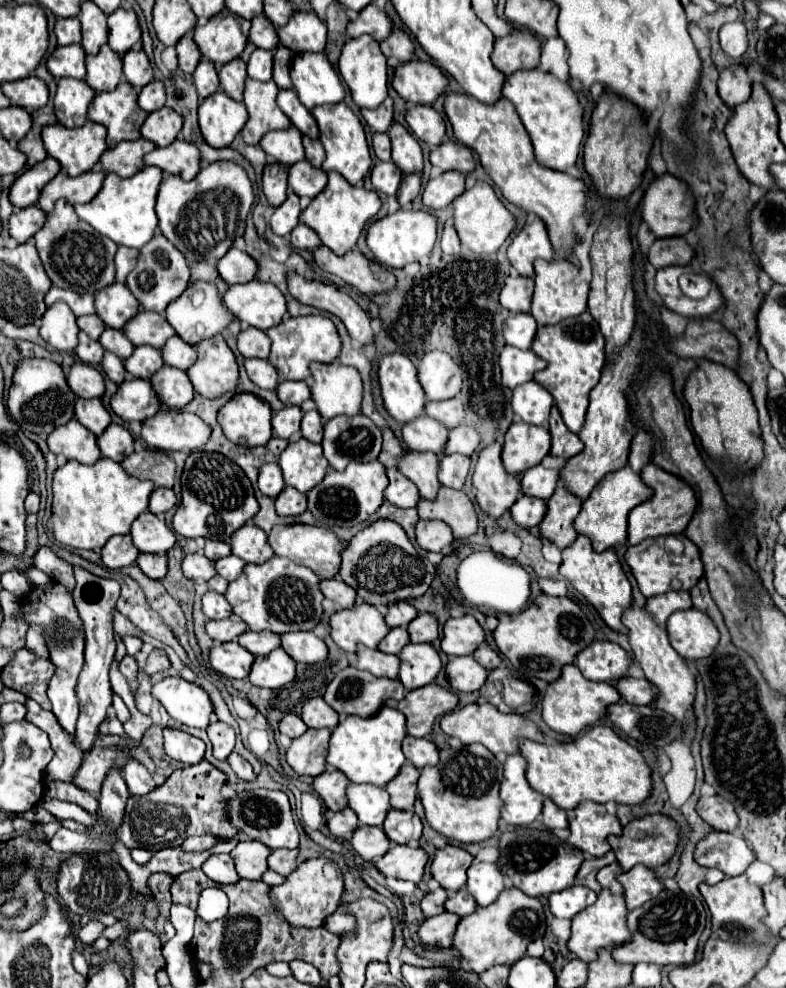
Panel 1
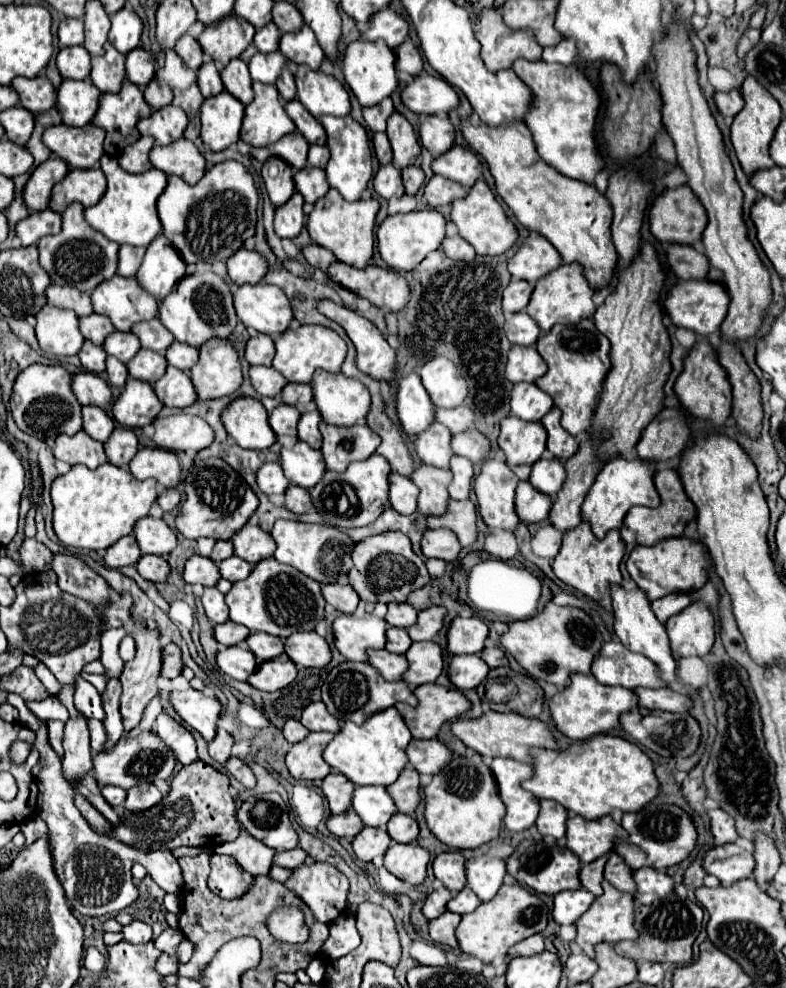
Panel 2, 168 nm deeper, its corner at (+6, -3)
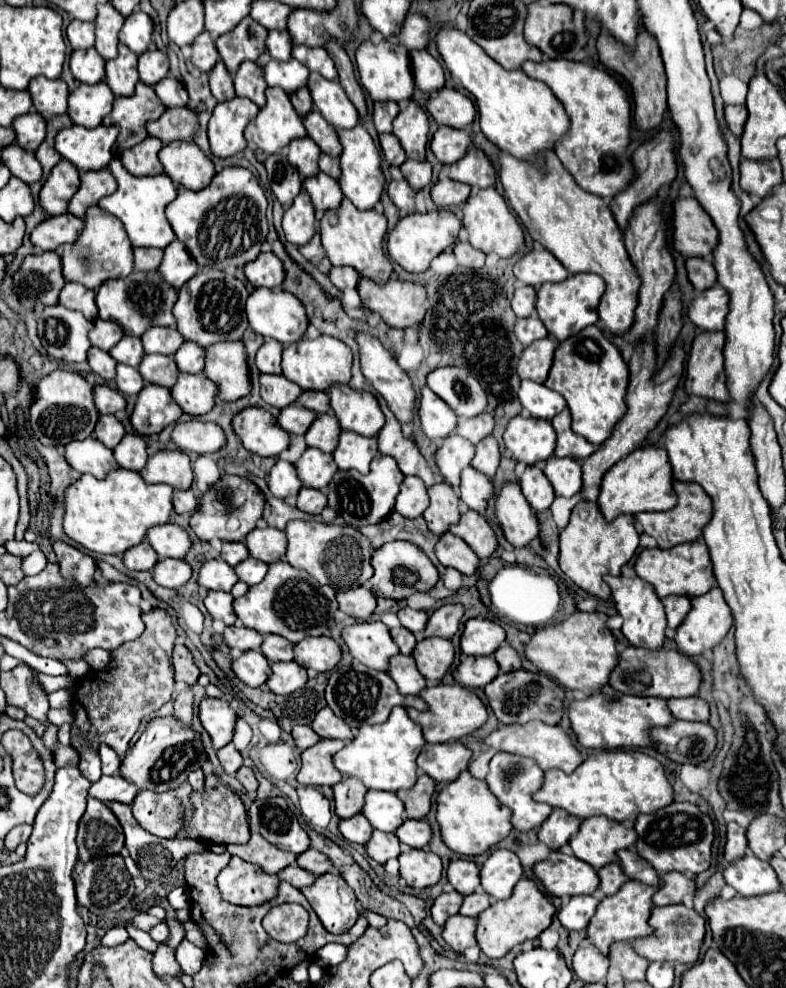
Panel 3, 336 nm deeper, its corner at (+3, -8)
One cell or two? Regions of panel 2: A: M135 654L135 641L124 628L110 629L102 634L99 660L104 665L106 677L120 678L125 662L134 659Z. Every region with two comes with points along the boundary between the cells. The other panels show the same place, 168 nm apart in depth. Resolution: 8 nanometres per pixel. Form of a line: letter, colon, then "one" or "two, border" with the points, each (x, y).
A: two, border (126, 633), (119, 641), (118, 646), (119, 657), (124, 662)

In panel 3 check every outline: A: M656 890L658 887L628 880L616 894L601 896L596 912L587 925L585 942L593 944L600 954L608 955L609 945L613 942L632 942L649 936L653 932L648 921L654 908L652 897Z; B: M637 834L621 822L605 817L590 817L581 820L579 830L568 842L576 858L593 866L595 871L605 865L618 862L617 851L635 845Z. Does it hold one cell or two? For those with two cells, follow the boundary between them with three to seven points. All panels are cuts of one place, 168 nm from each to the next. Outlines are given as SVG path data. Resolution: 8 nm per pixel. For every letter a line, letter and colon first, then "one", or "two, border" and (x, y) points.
A: one
B: one

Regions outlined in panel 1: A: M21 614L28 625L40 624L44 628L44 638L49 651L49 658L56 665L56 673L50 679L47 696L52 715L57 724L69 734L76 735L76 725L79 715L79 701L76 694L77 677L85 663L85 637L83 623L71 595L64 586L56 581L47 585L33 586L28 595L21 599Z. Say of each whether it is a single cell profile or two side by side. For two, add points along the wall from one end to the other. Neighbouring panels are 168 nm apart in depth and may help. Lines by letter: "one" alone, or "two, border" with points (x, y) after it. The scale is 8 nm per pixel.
A: one

